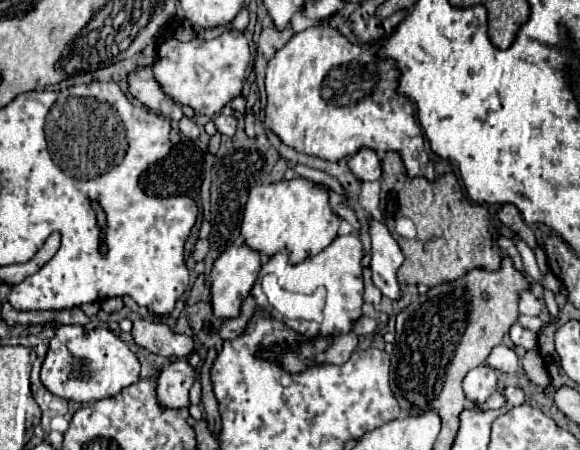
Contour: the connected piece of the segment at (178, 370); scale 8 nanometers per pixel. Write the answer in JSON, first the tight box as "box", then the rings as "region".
{"box":[157,359,195,407],"region":[[[175,359],[167,369],[161,369],[157,379],[157,397],[163,407],[189,407],[189,389],[195,381],[195,369],[187,359]]]}

